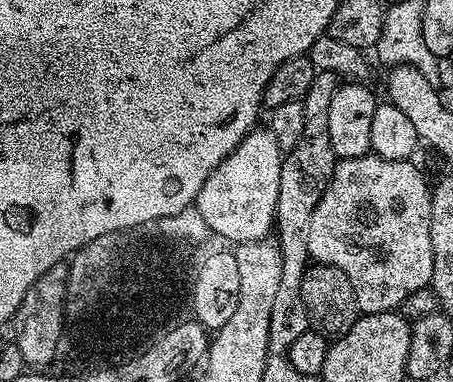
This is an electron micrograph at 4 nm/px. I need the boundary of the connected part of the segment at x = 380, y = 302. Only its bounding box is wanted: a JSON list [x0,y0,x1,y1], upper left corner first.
[308,153,432,314]

